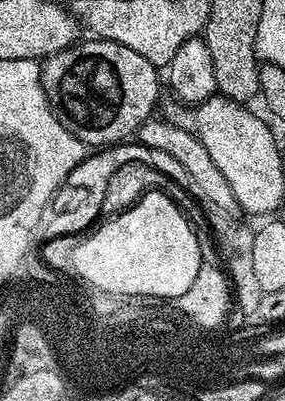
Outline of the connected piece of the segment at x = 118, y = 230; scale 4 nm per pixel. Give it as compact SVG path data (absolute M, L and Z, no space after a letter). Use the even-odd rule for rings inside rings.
M165 191L144 193L137 201L122 208L125 210L118 217L111 218L109 225L98 224L97 233L90 232L78 248L73 273L85 285L116 298L170 298L183 295L183 291L195 283L203 257L200 243L193 241L192 227L185 225L180 217L180 207L171 198Z

